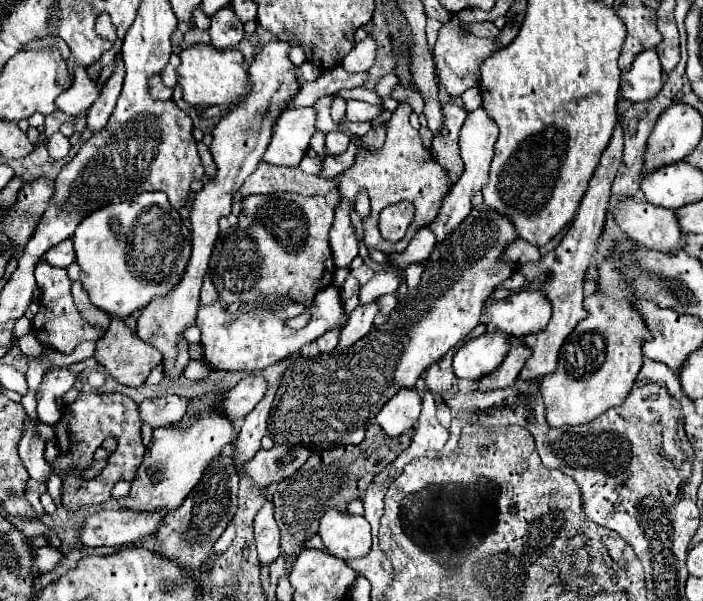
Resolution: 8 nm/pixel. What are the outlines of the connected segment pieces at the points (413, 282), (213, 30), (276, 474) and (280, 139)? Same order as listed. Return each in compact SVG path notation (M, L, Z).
M421 263L410 264L405 269L405 277L409 290L414 290L419 285L424 266Z
M221 8L219 12L215 12L211 16L209 36L211 36L211 44L217 50L225 50L225 48L237 46L243 40L243 36L245 36L243 24L235 16L233 8Z
M273 446L271 450L261 448L243 468L255 486L267 488L295 474L307 458L309 450L301 450L301 446Z
M293 108L281 114L277 130L269 142L269 150L263 154L267 164L297 166L309 148L309 140L315 134L315 108Z

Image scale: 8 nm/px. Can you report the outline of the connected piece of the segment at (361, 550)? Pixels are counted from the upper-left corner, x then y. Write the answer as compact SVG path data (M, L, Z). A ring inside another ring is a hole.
M331 508L323 514L319 536L329 554L349 560L359 558L369 552L371 546L371 526L363 516L341 512Z

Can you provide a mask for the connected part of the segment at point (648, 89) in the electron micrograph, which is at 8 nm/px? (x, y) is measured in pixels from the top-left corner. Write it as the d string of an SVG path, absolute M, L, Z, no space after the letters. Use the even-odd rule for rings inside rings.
M655 50L641 52L631 70L621 74L621 94L631 102L645 102L659 94L663 86L663 70Z

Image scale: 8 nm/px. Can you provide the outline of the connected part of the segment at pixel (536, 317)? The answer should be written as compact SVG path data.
M543 290L513 292L489 308L489 326L511 336L527 336L543 330L551 318L551 304Z

